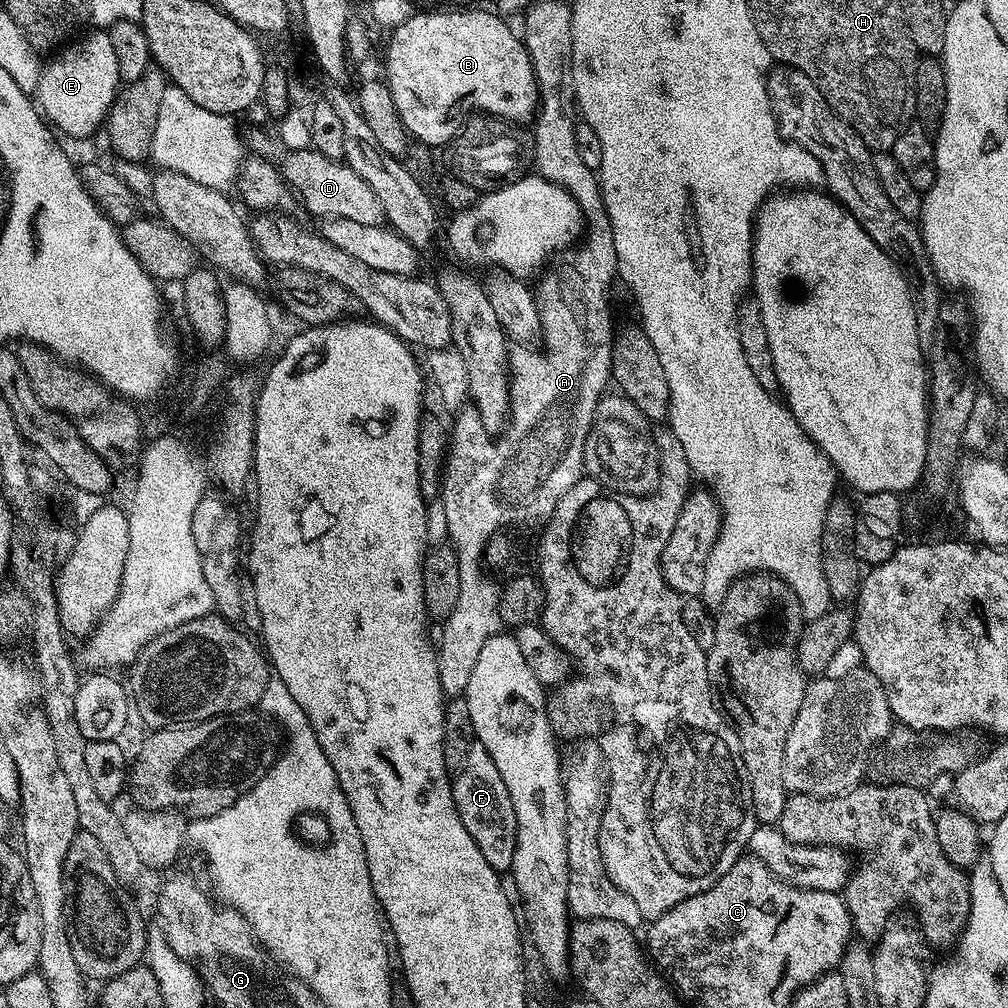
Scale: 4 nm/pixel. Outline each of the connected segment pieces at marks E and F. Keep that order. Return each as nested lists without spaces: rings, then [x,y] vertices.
[[[92,30],[89,36],[75,40],[61,47],[55,53],[57,56],[49,64],[47,61],[41,67],[34,96],[45,121],[57,133],[65,132],[68,136],[92,136],[96,127],[99,124],[101,127],[107,121],[108,111],[116,101],[122,81],[118,74],[114,45],[111,44],[107,31]]]
[[[473,743],[466,754],[464,764],[455,773],[452,780],[452,797],[458,818],[466,830],[470,830],[470,838],[482,850],[482,858],[494,869],[504,874],[511,869],[514,862],[514,850],[518,838],[518,822],[514,818],[514,802],[510,802],[510,790],[506,790],[506,782],[502,782],[502,774],[498,774],[498,766],[494,766],[494,758],[480,743]]]

